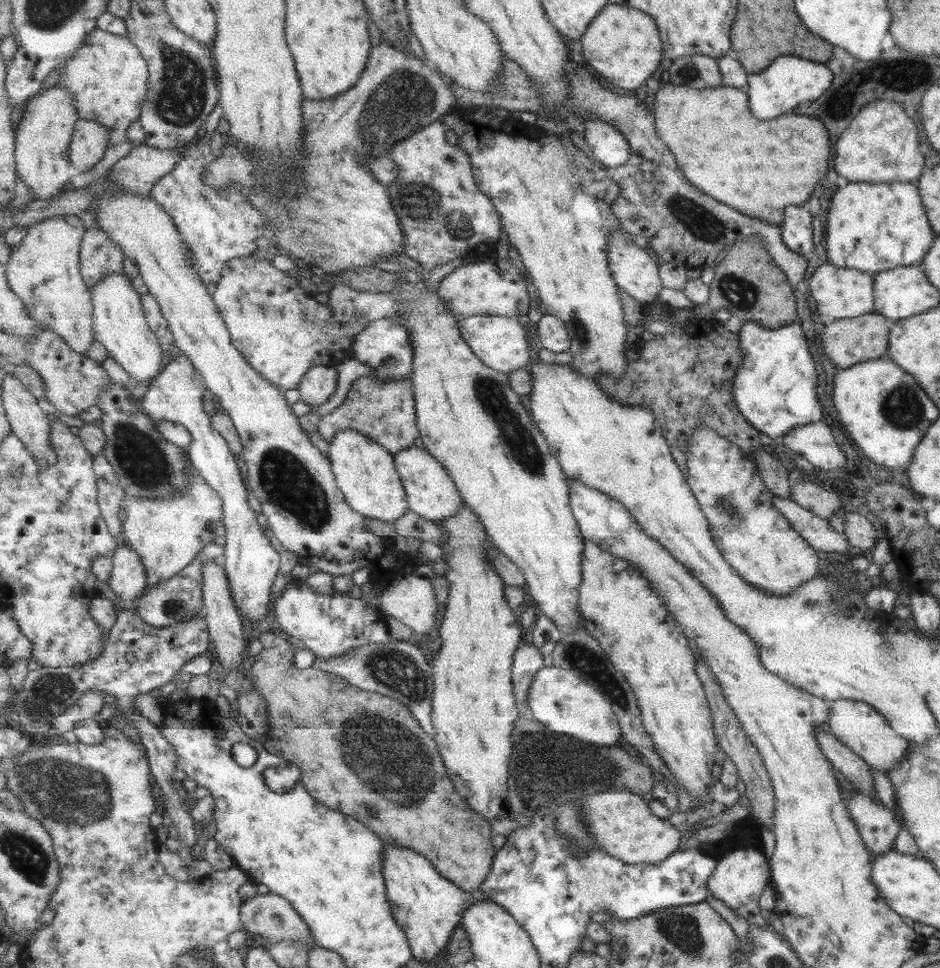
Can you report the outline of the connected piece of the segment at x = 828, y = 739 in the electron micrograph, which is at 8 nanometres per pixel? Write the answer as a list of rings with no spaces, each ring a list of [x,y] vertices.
[[[818,730],[816,732],[816,740],[833,768],[842,772],[854,784],[856,791],[871,797],[877,797],[872,773],[870,773],[871,766],[863,758],[860,758],[828,732]]]

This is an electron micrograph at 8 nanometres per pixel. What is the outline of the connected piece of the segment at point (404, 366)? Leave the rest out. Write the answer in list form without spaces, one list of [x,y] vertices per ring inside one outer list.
[[[394,318],[372,321],[357,340],[353,356],[375,368],[372,375],[379,380],[404,380],[415,369],[415,346],[411,332]]]

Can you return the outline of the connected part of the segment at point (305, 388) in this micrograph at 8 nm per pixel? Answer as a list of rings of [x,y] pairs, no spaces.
[[[320,365],[312,367],[300,386],[303,400],[312,407],[328,402],[340,386],[340,376],[334,367]]]

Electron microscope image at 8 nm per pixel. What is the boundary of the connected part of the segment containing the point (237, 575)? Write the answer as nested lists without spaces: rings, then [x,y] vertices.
[[[180,355],[170,362],[163,372],[152,382],[150,390],[142,398],[142,409],[154,420],[176,421],[190,429],[194,442],[188,451],[193,466],[206,477],[206,480],[222,495],[225,500],[225,525],[227,549],[225,564],[236,607],[244,619],[244,625],[264,620],[270,614],[270,604],[274,601],[272,588],[282,568],[281,548],[276,542],[270,542],[264,528],[258,522],[254,508],[250,506],[250,492],[246,488],[242,470],[231,449],[228,439],[213,425],[210,414],[204,406],[204,392],[207,387],[195,364],[189,356]]]

